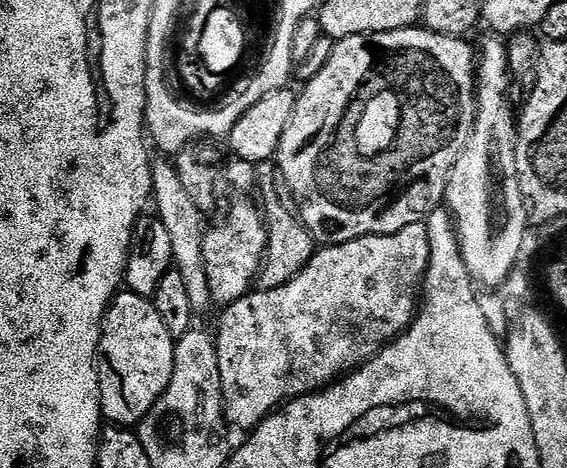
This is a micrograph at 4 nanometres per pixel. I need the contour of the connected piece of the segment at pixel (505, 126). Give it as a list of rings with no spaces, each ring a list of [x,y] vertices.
[[[488,36],[481,48],[477,70],[477,116],[468,144],[456,160],[446,188],[445,204],[457,229],[457,241],[461,244],[463,262],[478,284],[485,284],[494,290],[500,289],[511,274],[519,258],[523,232],[531,224],[530,209],[527,207],[522,187],[519,186],[518,164],[515,162],[519,128],[517,116],[507,102],[509,90],[513,86],[509,71],[509,55],[506,43],[495,36]]]

